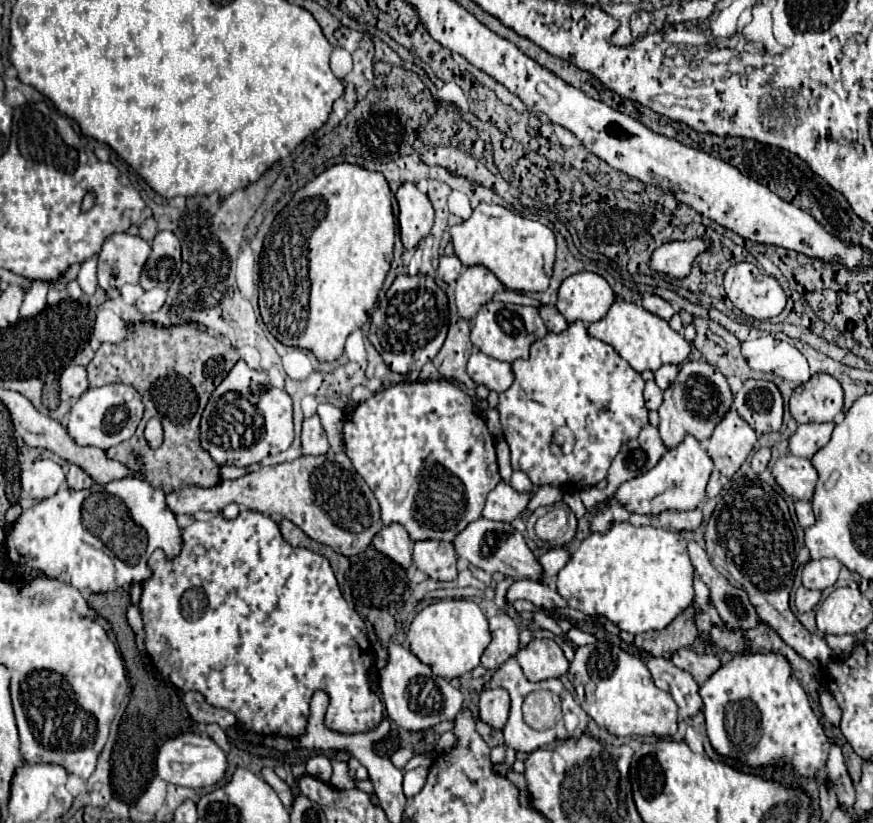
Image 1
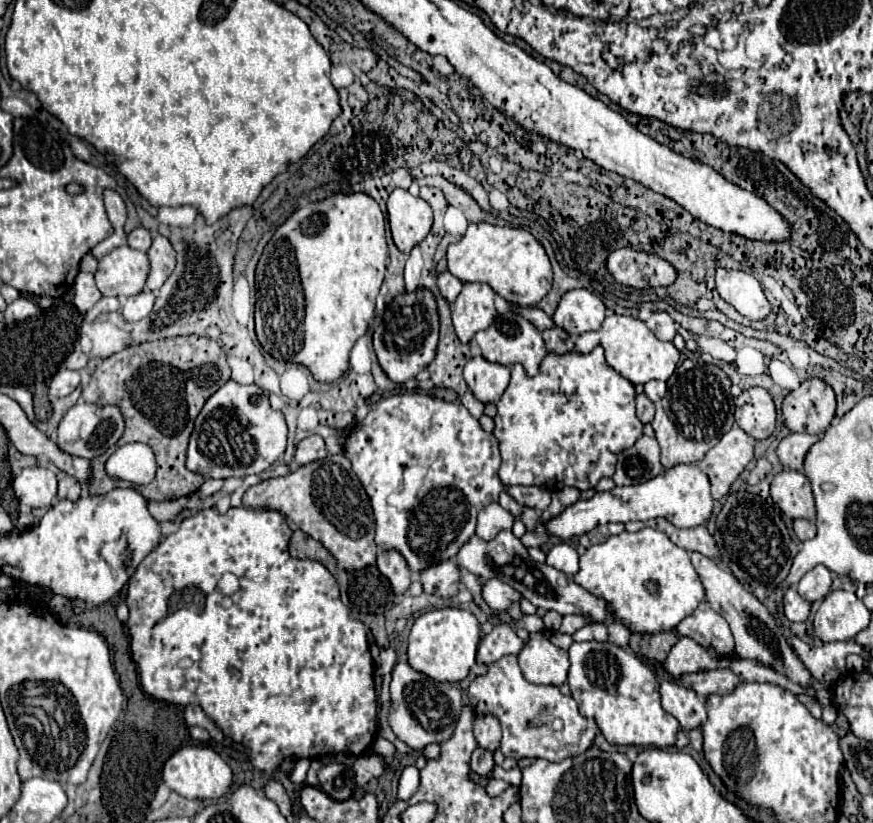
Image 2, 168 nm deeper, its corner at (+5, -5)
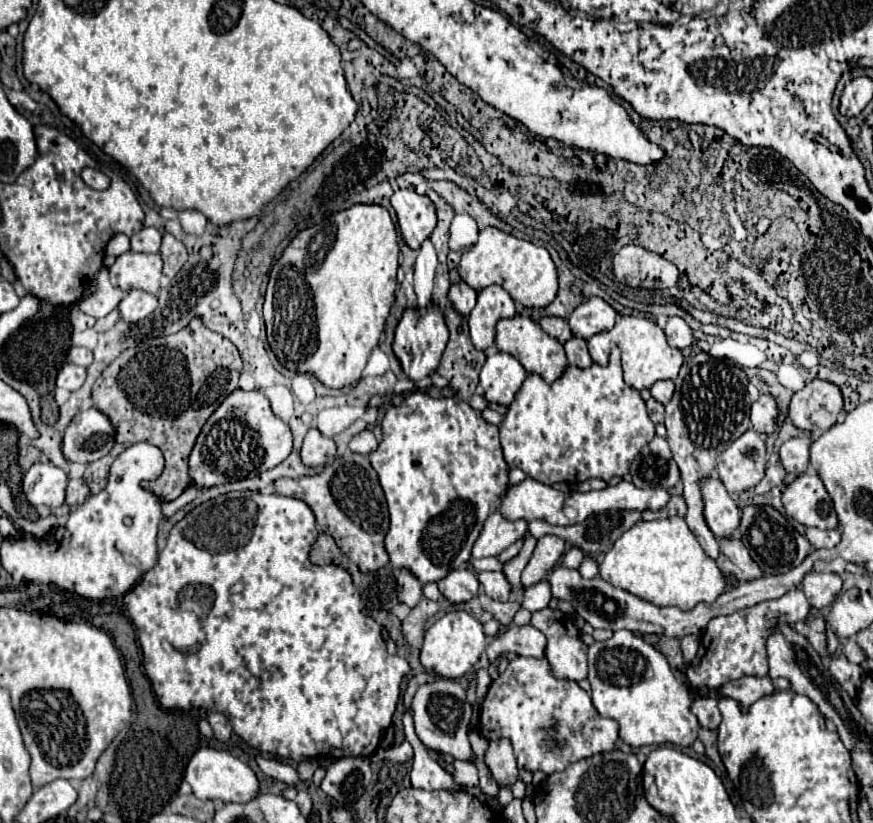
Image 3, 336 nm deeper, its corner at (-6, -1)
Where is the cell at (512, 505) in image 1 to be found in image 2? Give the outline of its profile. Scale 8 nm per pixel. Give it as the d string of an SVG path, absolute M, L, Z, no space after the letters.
M493 502L479 512L477 536L483 540L491 540L499 530L511 530L513 520L515 518L509 510L505 510L499 502Z

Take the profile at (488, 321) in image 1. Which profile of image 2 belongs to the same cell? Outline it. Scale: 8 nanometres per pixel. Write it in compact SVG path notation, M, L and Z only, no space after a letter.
M521 314L497 316L495 322L487 330L481 330L481 332L475 334L475 342L479 344L485 360L497 362L497 364L503 364L503 366L521 364L529 376L535 376L539 372L539 364L547 354L541 332L529 320L525 320Z

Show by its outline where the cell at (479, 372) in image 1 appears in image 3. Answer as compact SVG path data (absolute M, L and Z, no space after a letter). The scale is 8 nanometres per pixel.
M496 352L486 358L486 364L480 372L480 386L488 402L510 406L528 372L524 366L510 354Z

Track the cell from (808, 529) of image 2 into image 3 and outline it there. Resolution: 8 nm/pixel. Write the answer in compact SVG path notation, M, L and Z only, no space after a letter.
M808 528L806 538L812 544L812 548L834 548L840 542L840 530L818 530Z

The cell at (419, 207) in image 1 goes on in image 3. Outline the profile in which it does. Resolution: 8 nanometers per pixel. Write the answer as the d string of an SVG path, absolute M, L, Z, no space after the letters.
M400 188L392 194L390 204L396 210L404 242L410 248L420 248L436 226L436 208L432 200L416 194L412 188Z

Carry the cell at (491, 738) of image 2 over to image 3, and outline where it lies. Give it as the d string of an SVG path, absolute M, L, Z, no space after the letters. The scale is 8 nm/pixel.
M508 740L490 742L486 756L484 756L484 762L490 768L492 778L498 782L498 786L510 788L518 780L516 758L514 758L512 746L510 746Z

